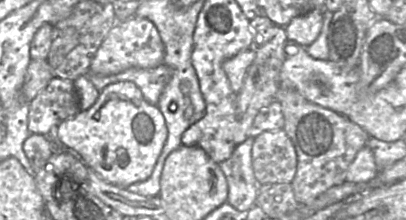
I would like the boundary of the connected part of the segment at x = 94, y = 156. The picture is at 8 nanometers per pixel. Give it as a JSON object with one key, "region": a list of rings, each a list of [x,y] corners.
{"region":[[[130,81],[107,85],[100,91],[96,102],[85,111],[63,121],[48,137],[66,150],[74,150],[78,157],[103,180],[121,188],[145,181],[150,177],[167,139],[167,127],[158,107],[149,104],[140,89]]]}

